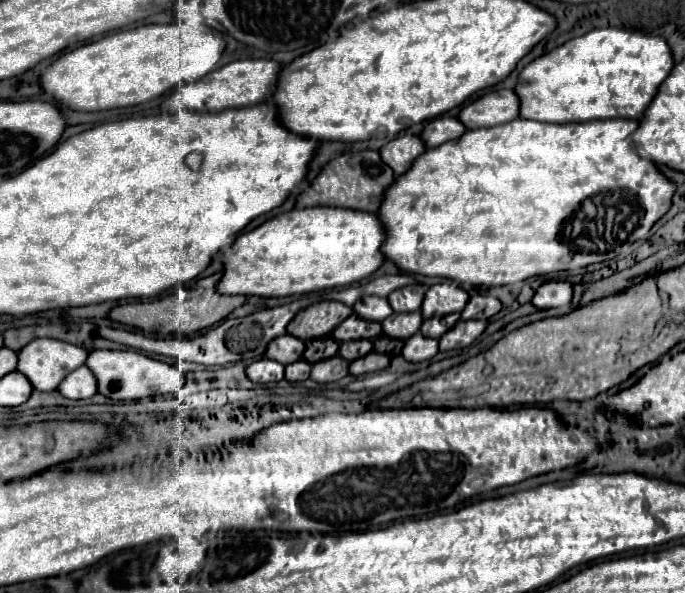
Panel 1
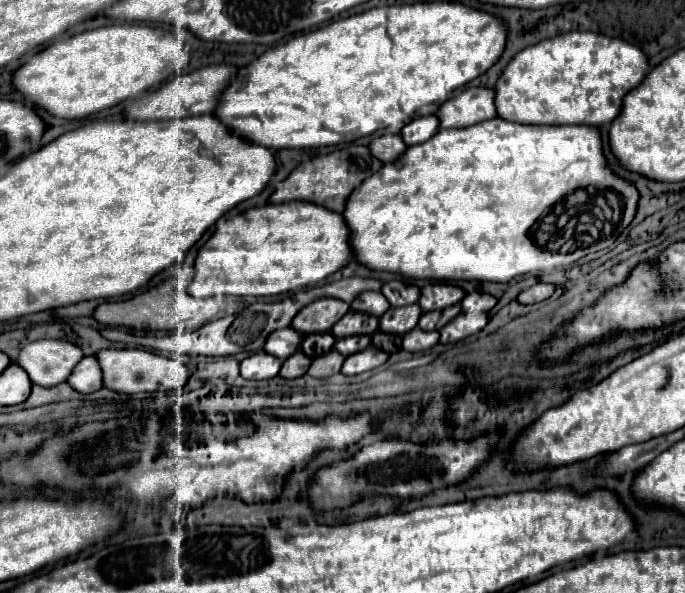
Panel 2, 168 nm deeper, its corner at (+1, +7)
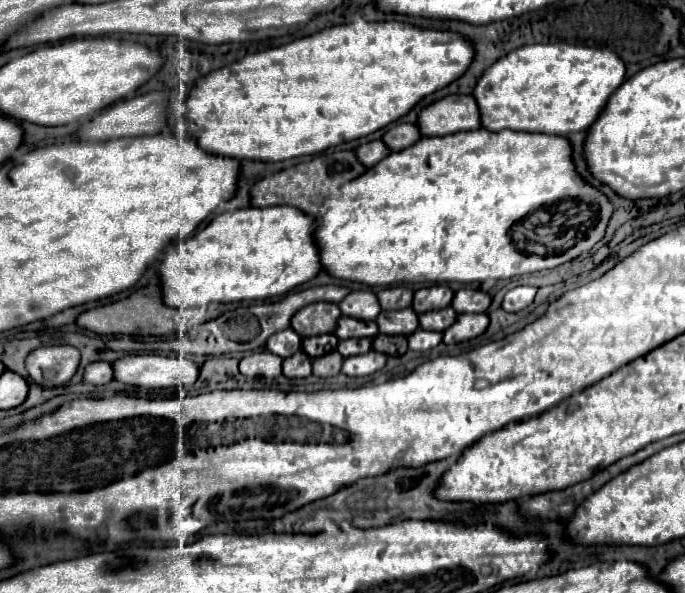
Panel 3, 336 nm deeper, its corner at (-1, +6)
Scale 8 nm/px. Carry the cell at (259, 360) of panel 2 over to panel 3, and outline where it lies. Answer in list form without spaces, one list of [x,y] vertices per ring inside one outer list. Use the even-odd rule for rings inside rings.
[[[260,350],[240,360],[240,372],[244,376],[276,378],[282,374],[282,358],[268,350]]]

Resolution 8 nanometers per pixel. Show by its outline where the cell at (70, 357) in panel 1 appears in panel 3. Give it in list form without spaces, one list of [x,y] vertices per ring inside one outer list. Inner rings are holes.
[[[40,346],[26,358],[30,378],[40,386],[62,386],[78,370],[80,352],[74,346]]]

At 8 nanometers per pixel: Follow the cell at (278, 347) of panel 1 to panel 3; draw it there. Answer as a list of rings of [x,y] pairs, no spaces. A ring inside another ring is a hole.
[[[288,328],[270,336],[270,340],[266,342],[266,348],[280,358],[288,358],[302,348],[302,338],[292,328]]]

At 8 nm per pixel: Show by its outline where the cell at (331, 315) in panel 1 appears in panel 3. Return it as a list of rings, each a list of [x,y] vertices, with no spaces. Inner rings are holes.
[[[314,302],[314,304],[308,304],[306,308],[298,310],[292,316],[292,328],[302,338],[320,336],[320,334],[332,334],[340,316],[342,314],[340,314],[338,304]]]

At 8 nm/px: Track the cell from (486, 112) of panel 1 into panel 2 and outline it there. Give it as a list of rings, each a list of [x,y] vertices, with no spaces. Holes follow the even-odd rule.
[[[470,87],[448,99],[438,109],[440,127],[470,127],[480,121],[488,121],[496,117],[496,91],[484,87]]]

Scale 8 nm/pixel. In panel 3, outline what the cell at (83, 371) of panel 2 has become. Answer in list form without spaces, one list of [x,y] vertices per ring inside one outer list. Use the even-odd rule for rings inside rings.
[[[92,362],[86,366],[84,372],[84,382],[94,384],[94,386],[102,386],[108,384],[114,378],[114,370],[110,362]]]

